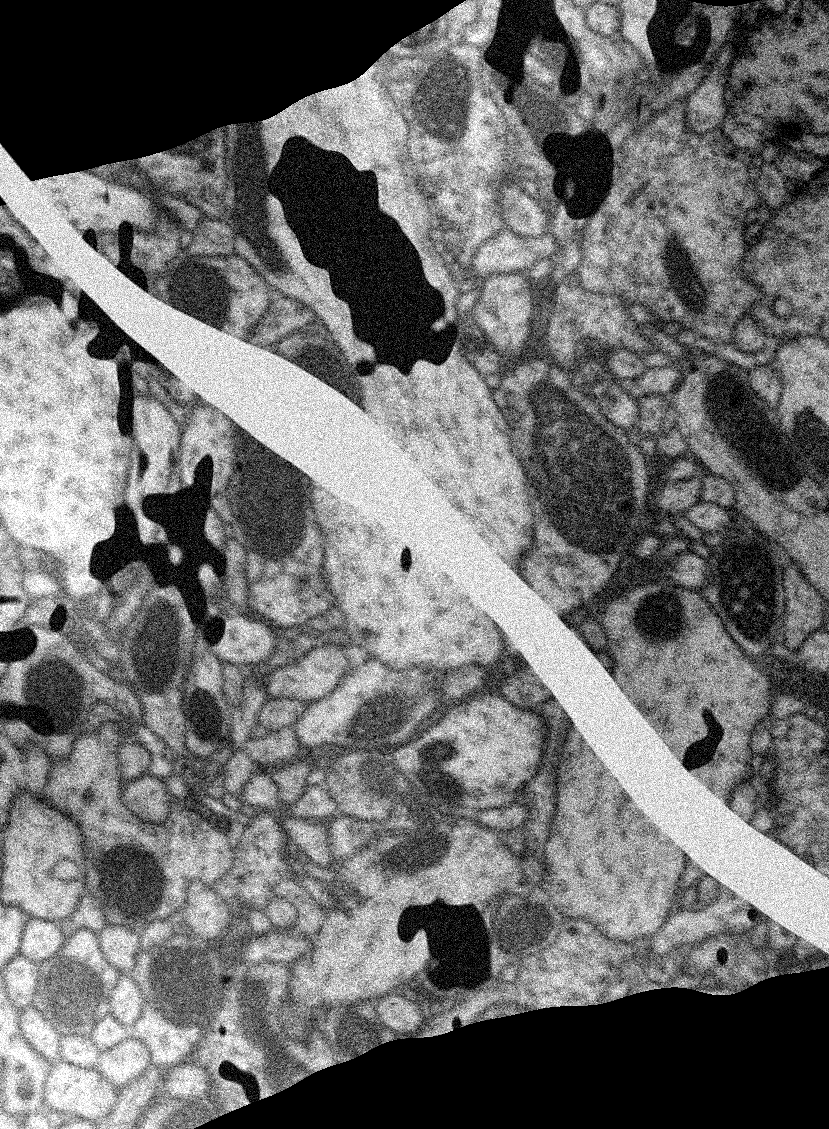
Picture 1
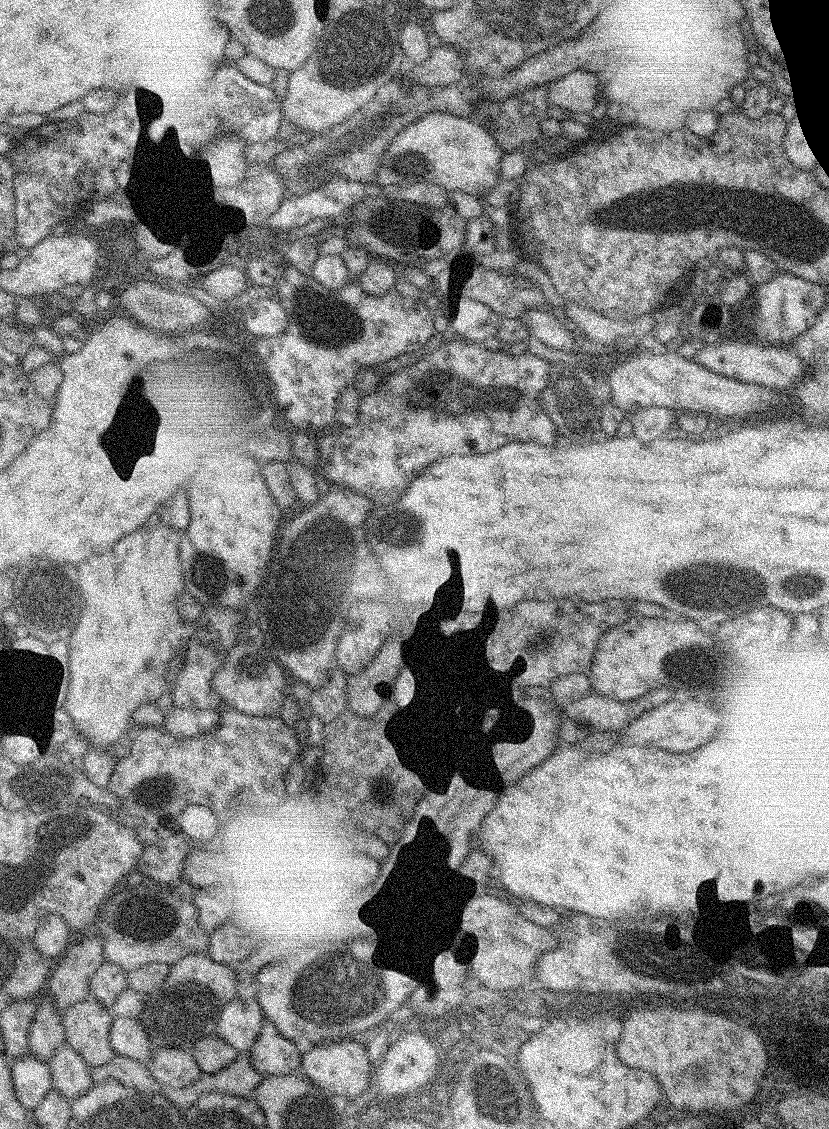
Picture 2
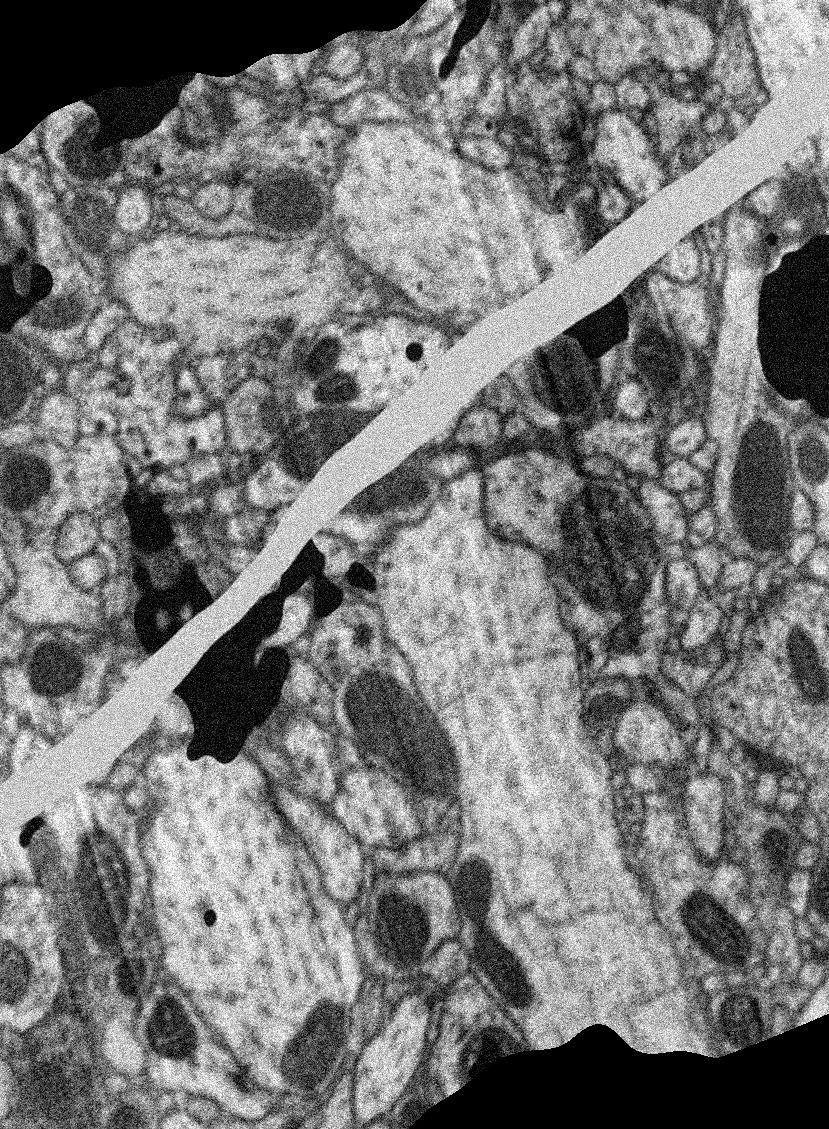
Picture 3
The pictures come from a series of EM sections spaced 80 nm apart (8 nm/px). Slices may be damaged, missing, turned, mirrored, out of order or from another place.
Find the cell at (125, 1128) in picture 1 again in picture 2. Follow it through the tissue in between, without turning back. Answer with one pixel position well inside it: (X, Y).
(69, 984)

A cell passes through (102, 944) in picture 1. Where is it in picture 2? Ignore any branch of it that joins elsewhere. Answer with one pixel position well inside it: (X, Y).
(232, 943)

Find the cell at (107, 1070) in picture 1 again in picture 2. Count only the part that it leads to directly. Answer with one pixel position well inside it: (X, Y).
(111, 981)

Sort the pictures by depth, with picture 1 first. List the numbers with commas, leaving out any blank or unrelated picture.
1, 3, 2

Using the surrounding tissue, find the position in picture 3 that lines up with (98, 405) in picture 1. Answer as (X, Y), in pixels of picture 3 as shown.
(303, 912)

